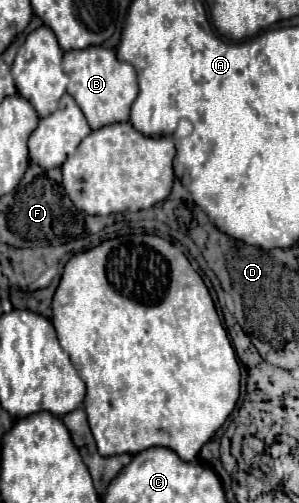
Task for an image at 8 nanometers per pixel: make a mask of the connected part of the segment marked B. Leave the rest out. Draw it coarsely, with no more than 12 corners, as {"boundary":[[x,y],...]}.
{"boundary":[[104,46],[66,52],[66,92],[92,130],[128,120],[132,64]]}

